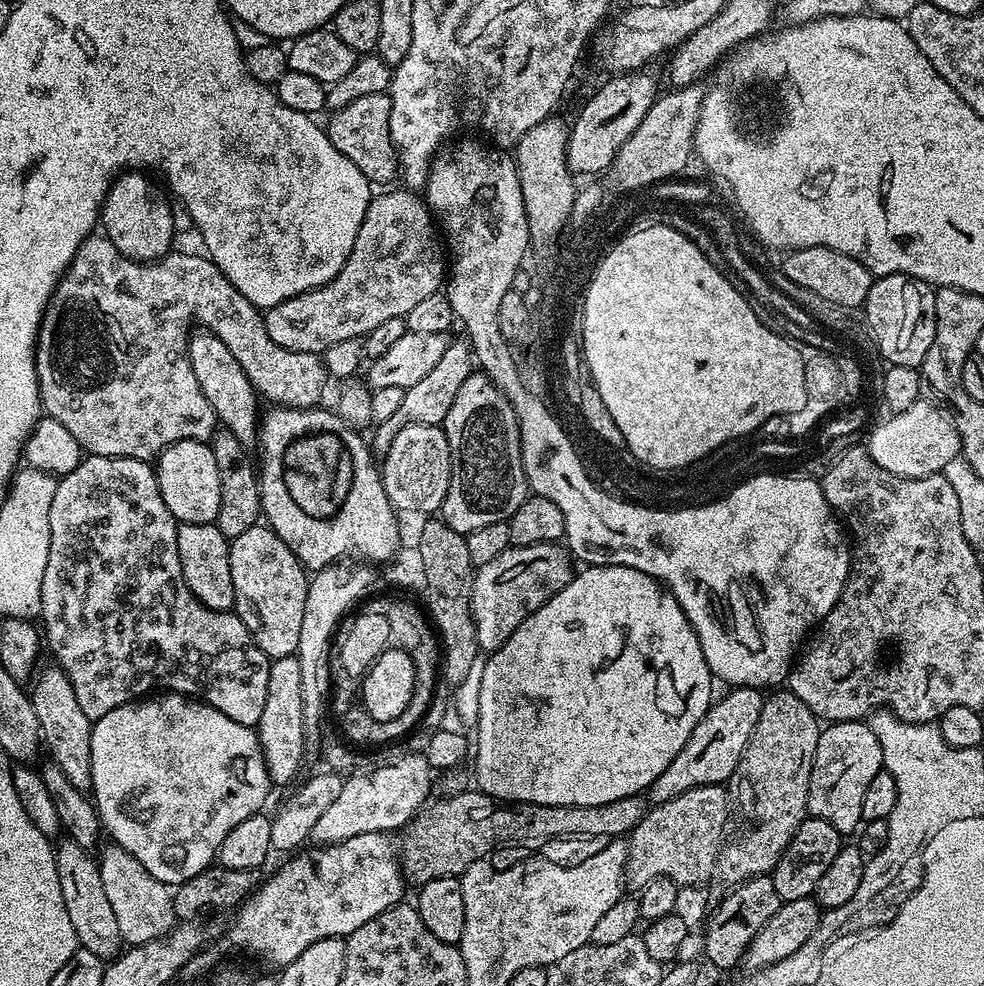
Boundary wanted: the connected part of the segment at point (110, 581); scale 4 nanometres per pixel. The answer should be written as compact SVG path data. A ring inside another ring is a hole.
M88 454L81 459L78 466L74 466L74 470L70 470L65 476L59 477L56 481L56 489L54 490L54 502L50 502L50 558L46 558L46 574L42 574L42 590L40 591L39 619L41 621L44 620L44 624L42 623L42 636L46 641L47 651L49 648L56 655L55 663L64 671L66 678L70 678L70 686L74 686L74 695L78 698L78 706L82 709L82 714L86 714L86 718L93 722L106 714L110 714L110 710L114 710L118 706L131 704L137 698L147 697L153 690L167 690L172 694L183 694L185 696L199 698L205 704L222 710L222 714L226 714L226 718L234 718L234 722L242 722L242 726L255 729L256 723L262 718L262 710L266 707L266 682L270 682L270 670L268 669L270 658L256 645L254 638L250 634L250 630L241 622L235 611L215 612L206 606L202 606L202 602L198 602L198 598L194 598L190 586L186 586L186 578L182 578L182 562L178 558L177 527L178 522L170 514L170 510L166 510L166 502L162 502L162 490L158 490L156 469L147 460L135 460L134 458L122 458L121 456L93 456Z

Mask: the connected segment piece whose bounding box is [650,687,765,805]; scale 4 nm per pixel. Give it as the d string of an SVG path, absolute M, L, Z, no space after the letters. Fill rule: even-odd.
M737 688L728 690L724 697L717 699L706 710L706 714L694 726L694 734L686 738L686 746L674 754L674 762L658 774L650 789L653 805L670 802L686 790L694 790L711 784L724 784L731 781L734 770L750 742L756 729L758 718L762 714L765 697L759 688ZM652 795L652 796L651 796Z

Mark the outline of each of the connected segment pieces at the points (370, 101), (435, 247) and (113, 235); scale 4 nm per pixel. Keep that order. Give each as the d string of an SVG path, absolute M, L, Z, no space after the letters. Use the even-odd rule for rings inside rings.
M385 93L366 94L366 98L357 98L350 102L350 106L332 112L329 117L326 131L330 142L338 150L342 150L342 154L346 154L346 158L350 158L350 162L354 162L358 170L362 170L362 174L366 174L369 182L376 186L384 186L387 185L384 184L387 180L397 179L396 147L392 145L388 129L390 98Z
M388 190L377 191L370 206L366 206L366 218L362 218L358 238L354 238L354 250L350 250L350 258L346 258L346 266L342 266L340 273L321 288L286 298L286 302L278 302L278 306L263 313L266 334L278 346L295 352L323 354L330 346L346 342L346 338L367 336L374 326L390 318L407 317L414 305L423 302L429 294L441 291L446 280L446 252L441 237L440 240L436 237L438 228L433 213L421 197L420 200L416 197L419 195L415 191L384 191Z
M128 170L113 180L100 208L99 223L102 225L103 235L114 242L114 246L118 246L118 250L126 254L126 258L151 262L168 255L173 247L172 236L175 237L177 231L174 218L171 217L169 197L164 197L144 176L147 175L143 171Z

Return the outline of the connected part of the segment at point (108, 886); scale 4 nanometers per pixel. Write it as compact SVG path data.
M115 842L106 844L99 849L100 856L98 852L102 886L110 907L114 909L114 919L118 922L124 944L131 946L163 940L177 923L172 905L173 889L158 882L158 878L154 878L154 874L150 874L150 870L146 870L146 866L142 866L142 862L138 862L138 858L134 858L134 854L130 854L123 846Z

